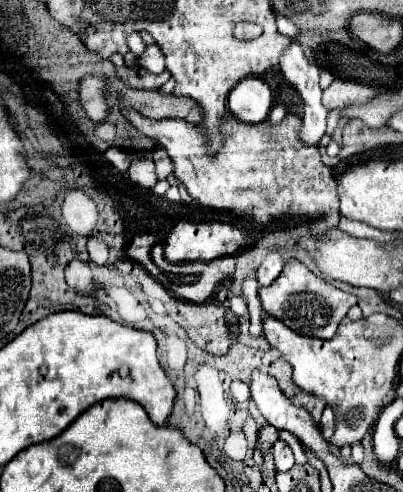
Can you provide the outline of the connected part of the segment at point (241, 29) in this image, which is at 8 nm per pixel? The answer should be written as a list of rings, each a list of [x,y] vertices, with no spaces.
[[[239,23],[233,31],[235,39],[243,39],[243,41],[251,41],[251,39],[259,37],[259,33],[261,33],[261,27],[255,23]]]

